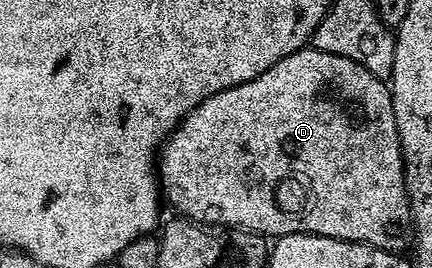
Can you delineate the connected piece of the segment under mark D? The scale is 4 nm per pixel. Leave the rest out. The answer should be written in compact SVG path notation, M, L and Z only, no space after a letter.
M304 48L285 56L285 60L277 60L277 64L261 72L261 76L245 84L225 88L225 92L217 92L209 96L201 104L197 104L193 112L189 112L180 120L179 126L163 143L157 159L157 173L166 205L168 202L175 209L176 215L205 226L252 230L254 234L264 236L316 234L346 242L363 242L366 246L376 246L392 252L406 251L406 246L408 249L413 242L411 201L405 184L403 153L397 136L397 120L393 116L391 87L384 79L373 76L369 68L361 68L361 64L353 60L345 60L345 56L333 56L329 52Z

